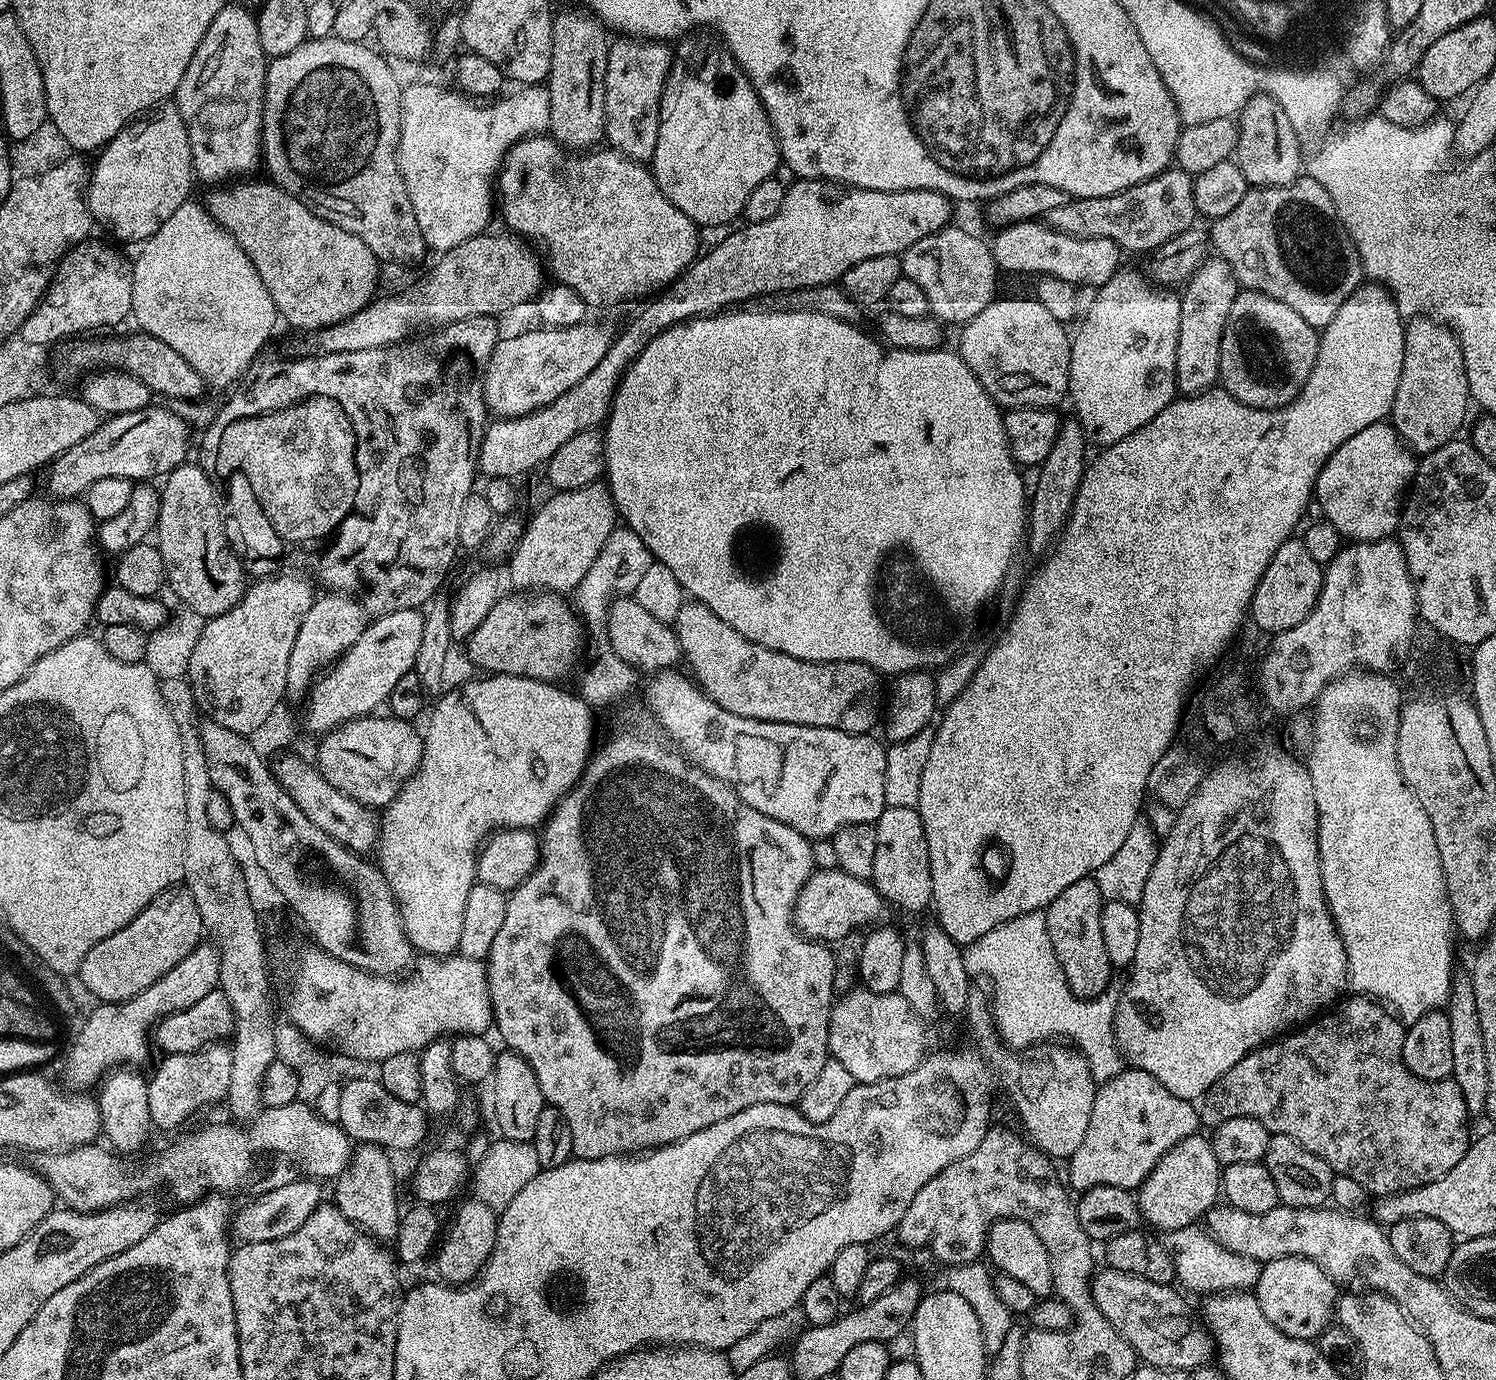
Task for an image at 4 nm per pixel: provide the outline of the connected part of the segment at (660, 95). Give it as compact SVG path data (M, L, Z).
M621 35L619 38L613 39L608 45L608 61L606 62L606 78L604 79L604 134L609 144L615 151L620 152L624 156L628 156L631 160L638 160L641 162L651 161L654 150L658 146L658 126L660 125L660 105L664 103L664 93L666 85L669 83L670 75L668 71L671 70L672 64L674 68L674 56L668 53L669 45L664 42L657 42L655 40L642 40L634 36Z

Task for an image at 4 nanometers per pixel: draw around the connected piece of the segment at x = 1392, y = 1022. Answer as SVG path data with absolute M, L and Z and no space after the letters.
M1363 994L1353 997L1299 1030L1255 1048L1238 1066L1230 1066L1202 1098L1198 1108L1201 1125L1209 1124L1214 1130L1230 1118L1254 1118L1269 1134L1286 1134L1302 1142L1306 1150L1332 1167L1335 1175L1362 1182L1376 1198L1421 1188L1450 1174L1462 1162L1470 1143L1466 1098L1451 1078L1423 1080L1415 1076L1404 1061L1406 1028L1400 1017L1375 999Z

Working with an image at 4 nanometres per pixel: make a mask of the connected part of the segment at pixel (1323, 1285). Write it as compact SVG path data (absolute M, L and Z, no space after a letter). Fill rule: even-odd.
M1301 1256L1269 1260L1261 1267L1254 1289L1262 1314L1290 1338L1315 1341L1333 1323L1338 1308L1338 1288L1315 1264Z

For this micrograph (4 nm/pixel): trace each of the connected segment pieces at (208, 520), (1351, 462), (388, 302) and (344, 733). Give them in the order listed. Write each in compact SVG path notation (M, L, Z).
M192 463L178 465L163 481L160 521L156 524L155 535L160 536L158 547L170 588L172 584L188 608L211 618L238 606L246 591L246 571L241 558L239 560L232 549L235 548L233 541L227 536L221 493L216 493L218 488L212 476L199 463Z
M1381 422L1358 430L1354 438L1342 442L1342 446L1326 462L1324 471L1316 480L1315 499L1320 500L1323 519L1330 521L1338 529L1341 537L1352 542L1368 544L1372 540L1387 540L1397 535L1400 526L1402 505L1406 493L1415 477L1418 467L1417 457L1411 448L1392 427L1391 423Z
M504 230L497 236L488 235L475 236L443 253L432 273L401 296L381 295L358 314L329 328L321 328L314 336L320 347L317 349L326 353L391 348L407 341L412 328L419 324L443 326L475 316L499 317L500 312L520 308L527 300L528 303L535 301L546 284L546 268L541 257L539 260L531 252L529 241L522 236Z
M391 714L359 716L319 737L320 749L315 763L321 774L342 794L362 802L368 808L383 810L404 789L404 783L418 770L424 753L421 729L411 720L399 720Z

